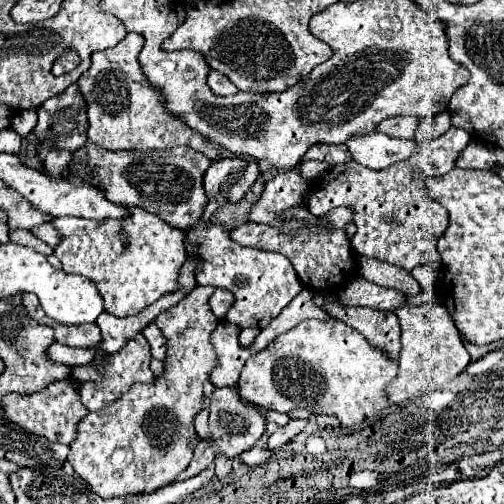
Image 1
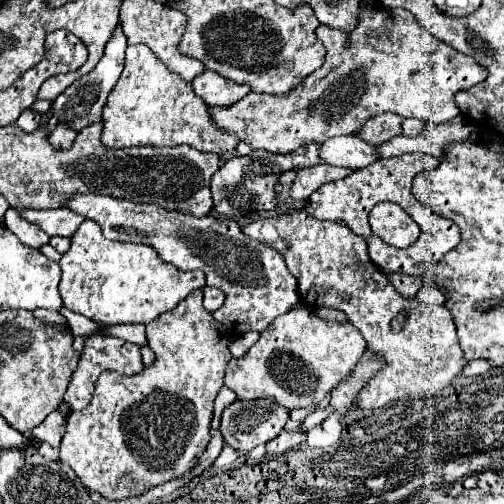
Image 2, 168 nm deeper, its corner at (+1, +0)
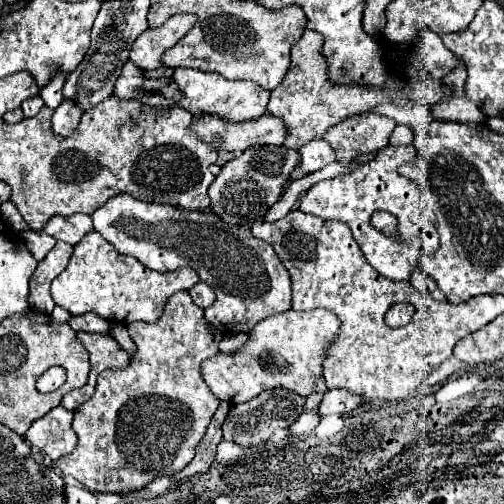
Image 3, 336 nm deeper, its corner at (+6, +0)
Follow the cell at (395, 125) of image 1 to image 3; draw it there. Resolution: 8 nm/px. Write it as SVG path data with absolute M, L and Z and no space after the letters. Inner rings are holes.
M375 112L357 114L329 128L325 140L337 150L337 160L349 162L361 154L385 148L395 124L391 118Z

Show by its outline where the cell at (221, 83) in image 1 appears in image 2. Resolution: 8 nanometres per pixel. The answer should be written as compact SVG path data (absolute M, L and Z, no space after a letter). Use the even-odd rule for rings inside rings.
M204 70L202 74L198 74L192 80L192 86L194 86L194 92L208 106L220 106L220 108L228 108L252 92L250 86L230 82L220 74L214 74L212 70Z

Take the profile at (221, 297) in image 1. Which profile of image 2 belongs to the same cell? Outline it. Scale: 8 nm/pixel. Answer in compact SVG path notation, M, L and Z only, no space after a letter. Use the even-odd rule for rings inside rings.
M86 220L72 238L70 252L60 258L62 280L58 284L62 302L98 324L148 324L160 314L176 308L190 292L204 288L204 308L214 312L224 304L218 288L204 286L202 272L182 272L162 262L154 248L110 242L98 224Z

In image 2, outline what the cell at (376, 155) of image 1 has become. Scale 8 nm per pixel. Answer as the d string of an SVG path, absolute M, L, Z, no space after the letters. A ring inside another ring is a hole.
M338 136L330 142L324 142L318 156L330 166L348 166L348 168L366 168L376 160L376 148L362 142L356 136Z

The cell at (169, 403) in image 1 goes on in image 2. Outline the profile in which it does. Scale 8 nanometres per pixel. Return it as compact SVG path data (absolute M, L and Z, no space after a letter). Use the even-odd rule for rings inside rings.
M202 290L188 294L174 310L146 324L146 340L156 360L134 376L104 372L96 382L90 404L80 412L70 412L70 422L60 446L60 462L68 464L88 490L108 500L140 496L154 486L182 476L198 462L210 440L210 420L214 400L222 388L222 372L232 358L228 346L222 346L218 322L212 312L202 306ZM132 454L156 454L156 464L132 464Z

